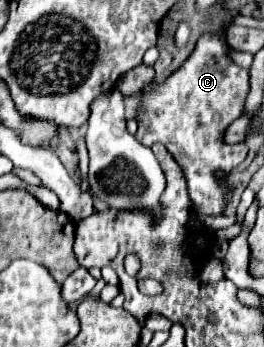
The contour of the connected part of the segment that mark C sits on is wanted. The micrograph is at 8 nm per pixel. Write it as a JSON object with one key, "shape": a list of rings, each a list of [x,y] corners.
{"shape":[[[219,33],[203,35],[191,57],[167,81],[161,85],[153,83],[143,91],[143,111],[139,113],[139,131],[135,137],[147,147],[163,143],[169,149],[185,173],[189,199],[197,213],[217,215],[231,197],[227,189],[219,187],[213,171],[223,169],[229,173],[247,155],[247,145],[223,143],[223,131],[231,121],[241,117],[247,91],[247,69],[237,67],[227,57],[227,43],[219,39]]]}

